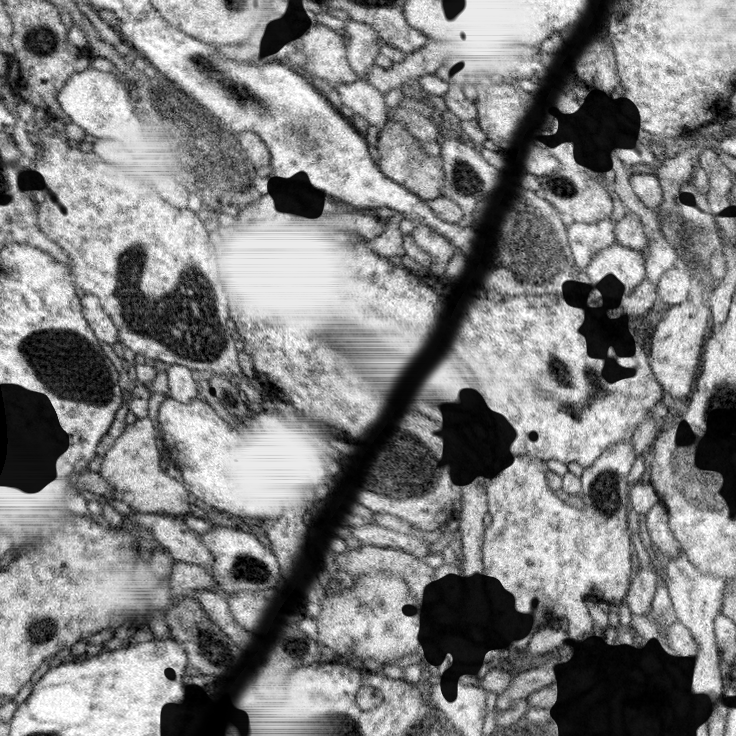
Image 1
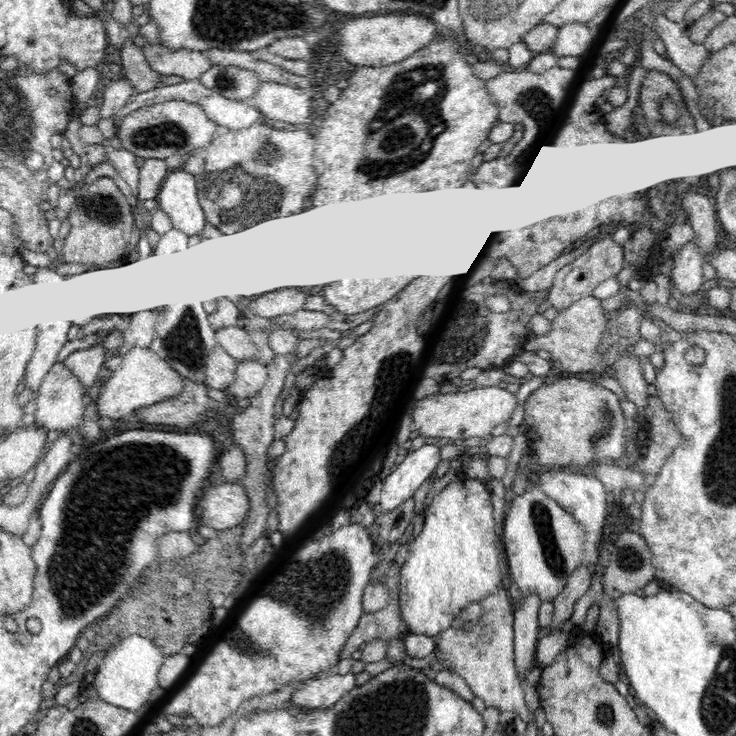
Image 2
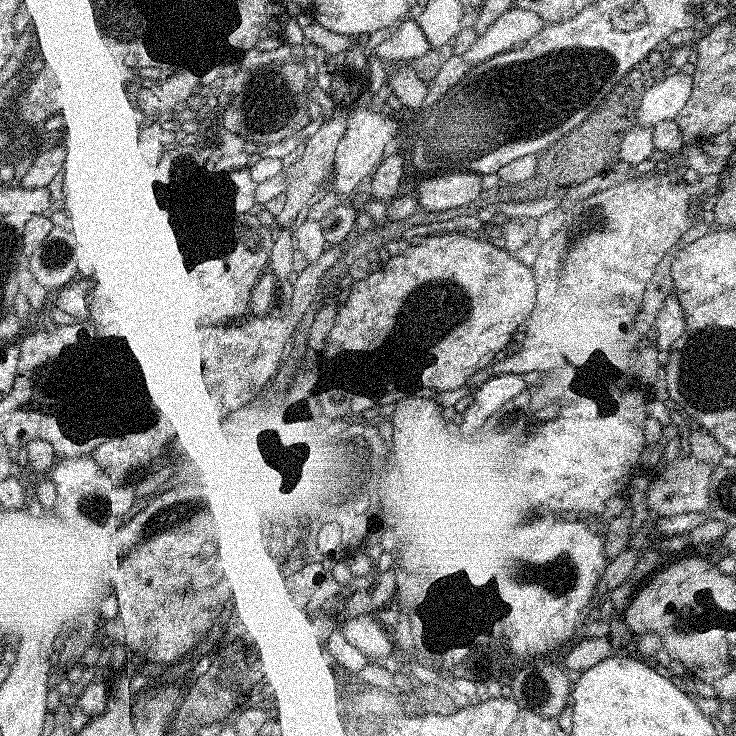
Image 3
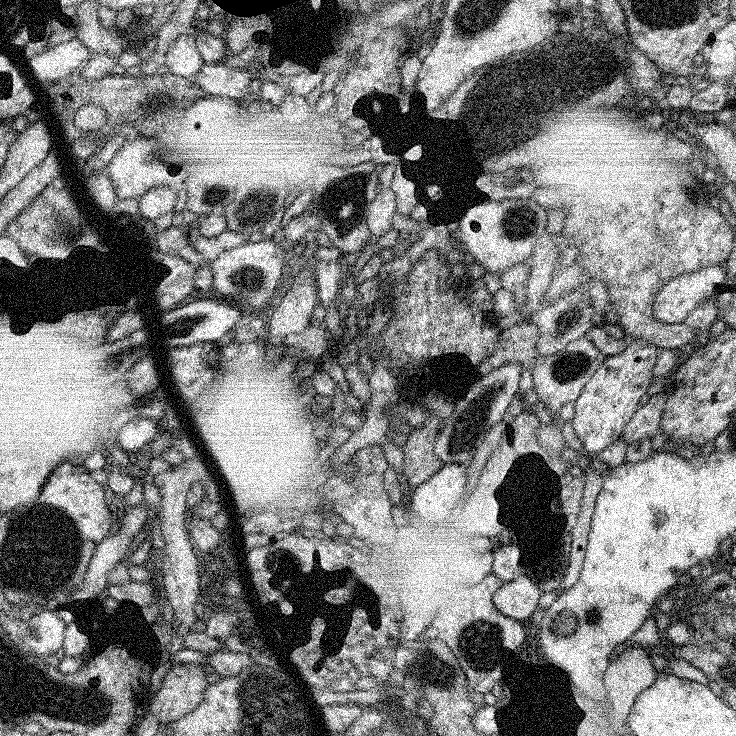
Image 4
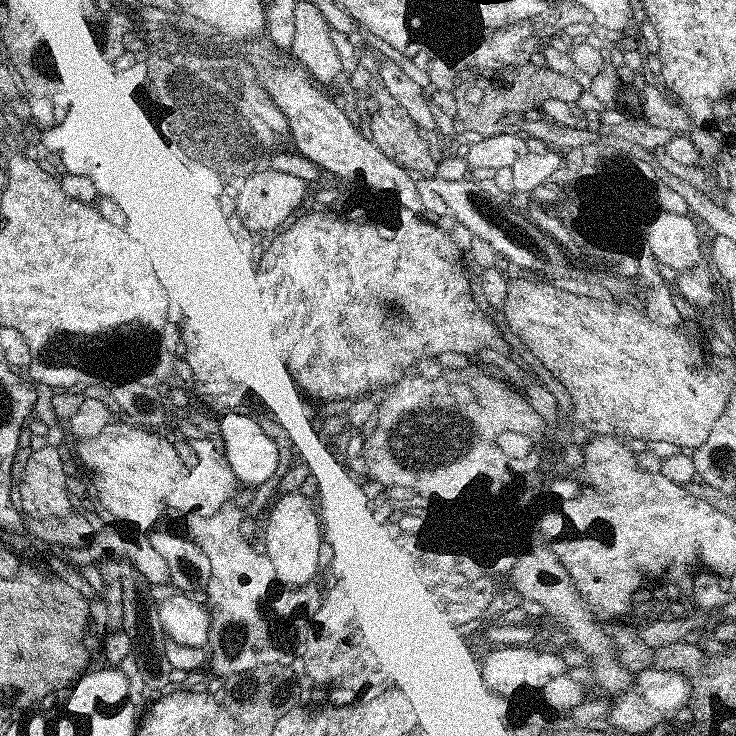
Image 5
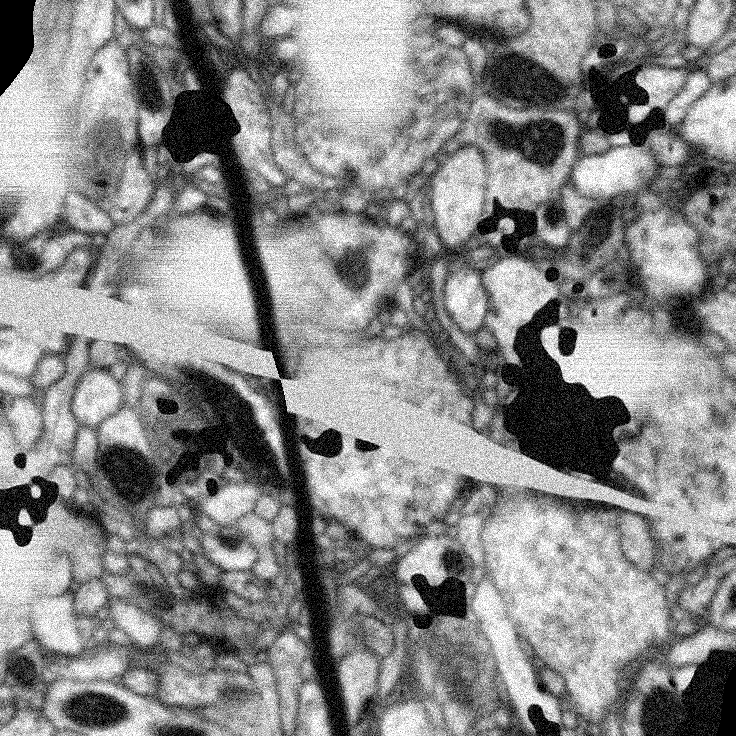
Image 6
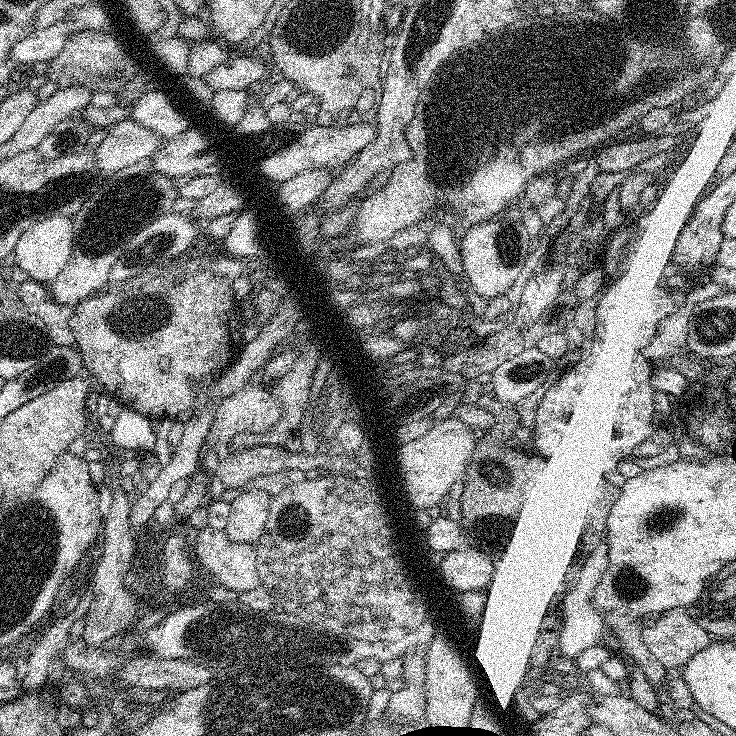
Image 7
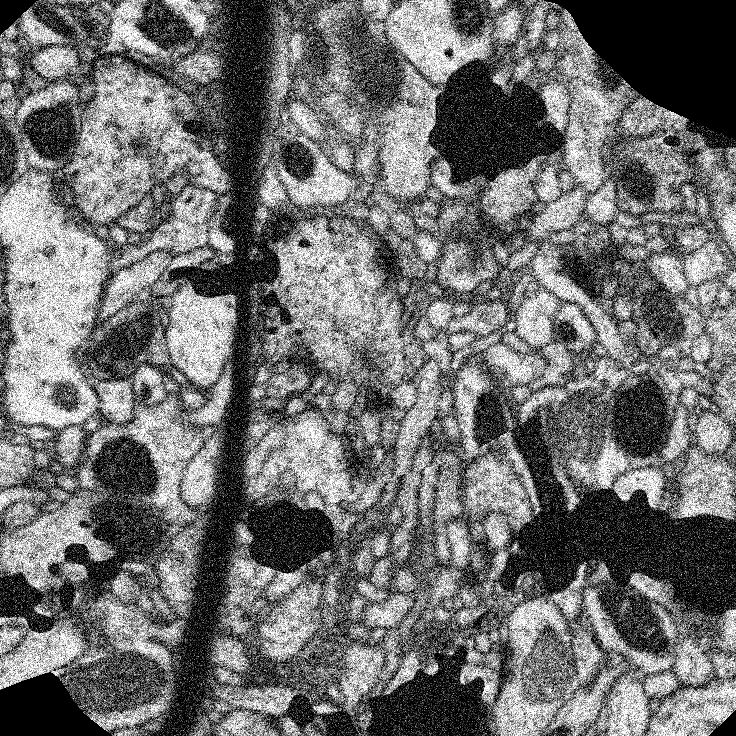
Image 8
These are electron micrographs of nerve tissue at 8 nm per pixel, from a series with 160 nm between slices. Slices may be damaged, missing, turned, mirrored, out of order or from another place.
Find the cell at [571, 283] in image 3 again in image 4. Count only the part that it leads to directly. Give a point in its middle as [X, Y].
[636, 229]

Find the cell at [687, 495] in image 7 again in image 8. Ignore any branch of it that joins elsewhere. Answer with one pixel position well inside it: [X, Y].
[55, 269]

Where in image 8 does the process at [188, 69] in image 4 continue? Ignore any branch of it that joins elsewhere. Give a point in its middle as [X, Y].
[706, 263]

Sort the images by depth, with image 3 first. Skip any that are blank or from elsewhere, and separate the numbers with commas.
3, 2, 1, 5, 6, 8, 4, 7

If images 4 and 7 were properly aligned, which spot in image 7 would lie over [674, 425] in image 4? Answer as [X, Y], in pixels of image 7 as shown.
[688, 447]

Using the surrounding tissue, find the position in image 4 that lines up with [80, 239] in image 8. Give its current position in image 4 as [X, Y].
[653, 488]

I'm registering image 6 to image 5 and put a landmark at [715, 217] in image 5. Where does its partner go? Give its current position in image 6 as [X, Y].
[50, 405]

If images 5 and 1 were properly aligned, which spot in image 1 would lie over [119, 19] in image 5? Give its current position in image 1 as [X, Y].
[89, 20]

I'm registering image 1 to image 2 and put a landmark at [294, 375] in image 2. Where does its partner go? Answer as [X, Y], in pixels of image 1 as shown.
[442, 275]

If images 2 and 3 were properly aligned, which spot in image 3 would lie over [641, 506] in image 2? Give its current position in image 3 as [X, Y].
[499, 689]

